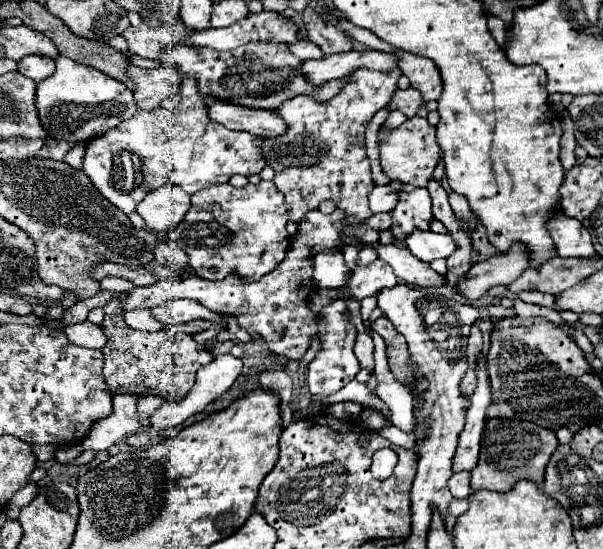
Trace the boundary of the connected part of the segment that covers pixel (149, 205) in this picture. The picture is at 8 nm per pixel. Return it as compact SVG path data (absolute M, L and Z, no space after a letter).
M162 185L160 189L150 191L144 197L138 203L136 211L150 231L168 233L184 219L188 209L190 209L188 193L184 193L178 185Z

